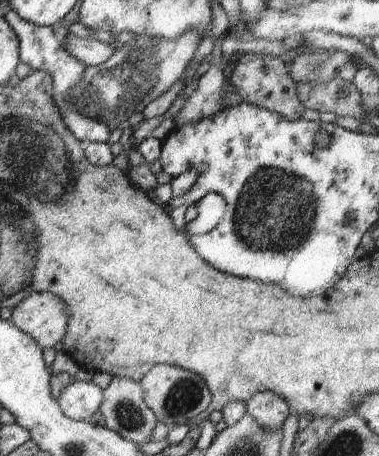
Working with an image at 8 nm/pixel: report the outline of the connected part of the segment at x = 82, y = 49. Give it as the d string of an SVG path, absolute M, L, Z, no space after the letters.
M70 34L63 44L65 49L74 55L84 66L93 67L110 60L115 52L113 44L103 43L94 38Z

